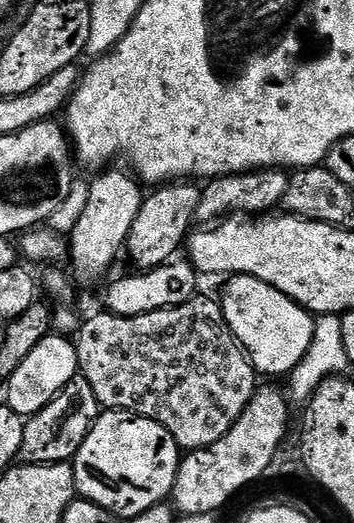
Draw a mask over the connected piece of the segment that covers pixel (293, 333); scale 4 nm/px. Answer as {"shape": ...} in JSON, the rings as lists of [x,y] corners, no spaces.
{"shape":[[[237,274],[229,277],[227,282],[228,287],[222,297],[226,324],[252,361],[257,375],[264,377],[265,374],[268,380],[280,380],[276,378],[283,374],[284,377],[291,375],[292,370],[302,364],[302,356],[306,356],[310,340],[314,340],[316,318],[293,298],[254,276]]]}

